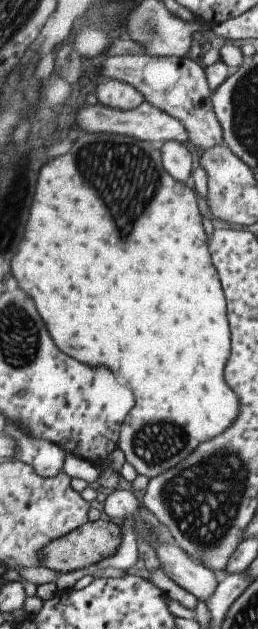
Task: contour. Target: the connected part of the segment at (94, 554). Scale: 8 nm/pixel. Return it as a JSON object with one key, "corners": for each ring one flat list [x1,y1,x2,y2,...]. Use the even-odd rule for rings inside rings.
{"corners":[[101,519,87,521,75,530,48,542,42,549,40,566,47,567,59,574,81,571,86,567,95,565,100,560,110,557,117,550,119,543,120,527,117,524]]}

